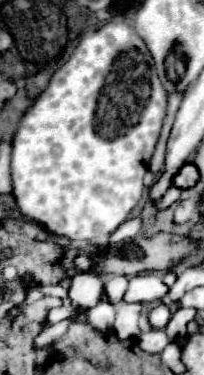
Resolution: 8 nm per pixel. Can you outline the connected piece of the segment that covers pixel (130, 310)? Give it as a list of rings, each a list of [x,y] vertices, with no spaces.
[[[130,303],[130,305],[122,305],[116,311],[116,321],[112,325],[112,331],[120,341],[140,335],[138,333],[138,319],[140,319],[140,311],[144,305],[148,305],[148,303]]]

